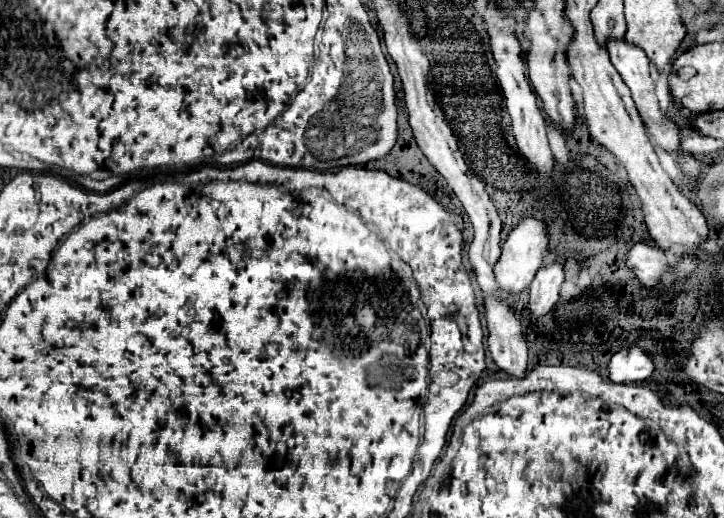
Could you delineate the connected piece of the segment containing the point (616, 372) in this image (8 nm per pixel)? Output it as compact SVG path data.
M640 346L622 348L616 352L608 366L608 376L612 382L628 384L628 382L642 382L650 378L654 372L654 360L650 354Z

